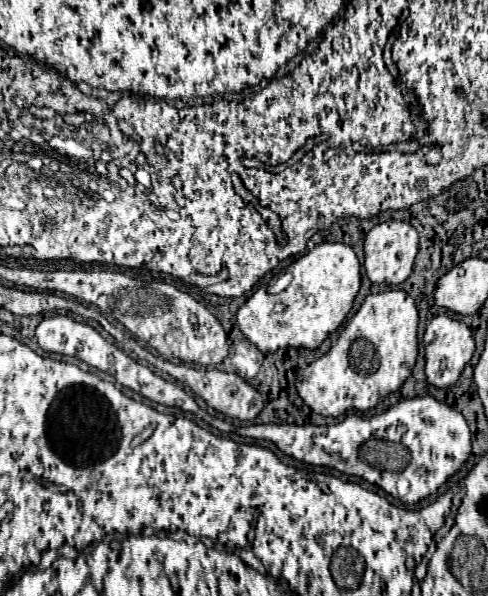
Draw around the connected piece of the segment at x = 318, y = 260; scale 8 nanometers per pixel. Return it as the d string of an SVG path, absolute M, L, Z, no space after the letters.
M320 243L298 257L287 270L293 276L288 289L270 294L264 287L258 287L236 313L240 331L260 351L282 347L316 349L342 323L360 289L360 263L346 243Z

